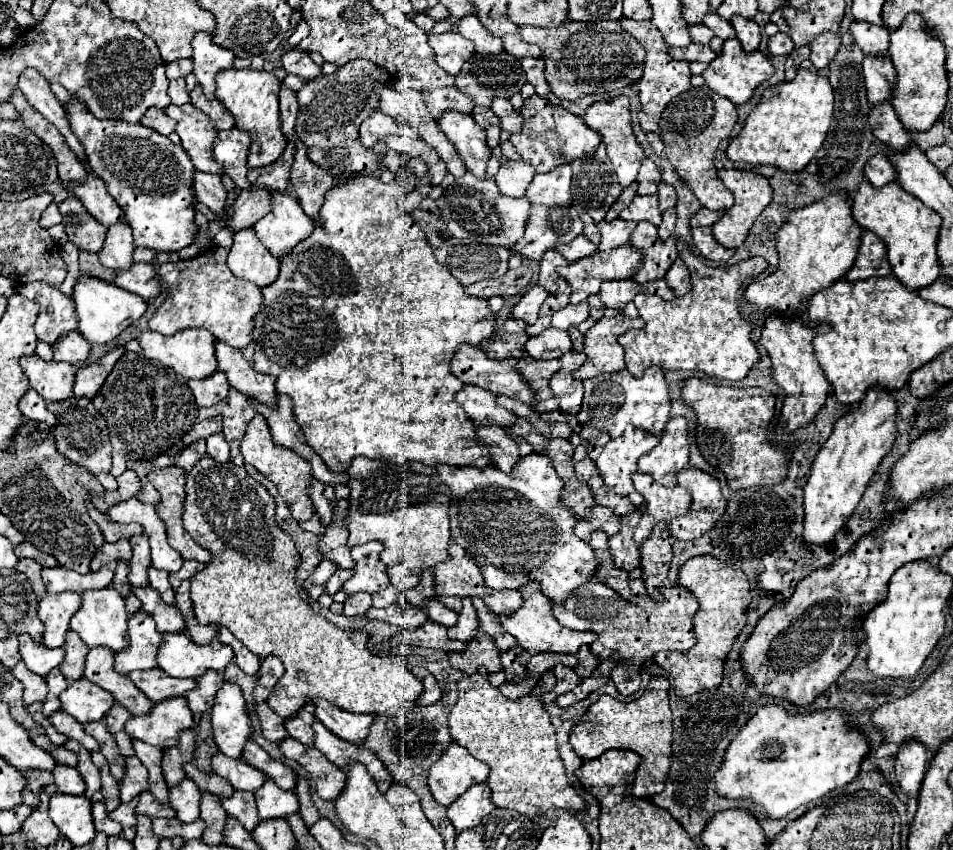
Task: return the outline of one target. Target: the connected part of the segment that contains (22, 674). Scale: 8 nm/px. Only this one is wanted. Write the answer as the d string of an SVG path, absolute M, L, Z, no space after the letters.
M17 662L15 664L15 668L11 670L13 672L13 676L23 684L23 702L25 702L25 706L27 704L33 704L33 702L37 702L37 700L45 700L45 696L47 696L47 684L45 684L45 680L41 678L41 676L37 676L37 674L33 674L31 670L27 670L27 666L25 666L25 662Z

